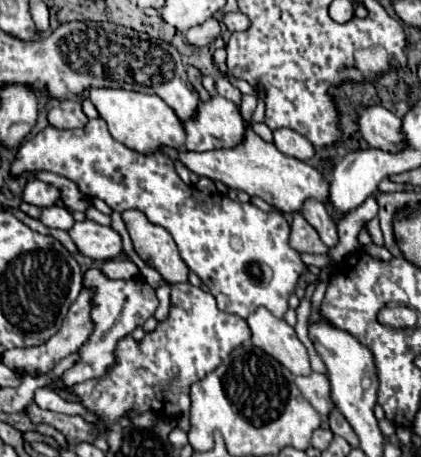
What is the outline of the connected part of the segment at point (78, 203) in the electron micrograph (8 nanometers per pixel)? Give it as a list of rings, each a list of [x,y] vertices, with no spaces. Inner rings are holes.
[[[37,172],[36,178],[43,180],[43,182],[49,182],[53,186],[57,186],[61,190],[61,200],[63,204],[69,208],[69,210],[81,210],[81,212],[87,212],[87,208],[91,206],[91,202],[87,200],[87,196],[77,188],[77,184],[73,184],[71,180],[63,178],[63,176],[57,176],[57,174],[51,174],[51,172]]]

